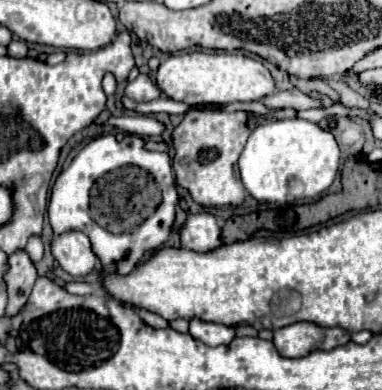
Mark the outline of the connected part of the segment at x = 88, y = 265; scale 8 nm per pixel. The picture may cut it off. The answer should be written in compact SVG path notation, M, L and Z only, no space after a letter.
M80 231L56 235L52 241L52 255L58 259L60 267L70 275L84 277L96 267L96 253L92 253L92 243Z

